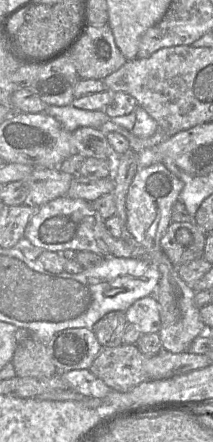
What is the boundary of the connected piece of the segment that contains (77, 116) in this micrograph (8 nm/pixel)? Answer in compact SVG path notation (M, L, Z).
M48 106L43 111L54 117L68 132L73 132L80 127L100 128L110 117L103 111L89 111L67 106Z

